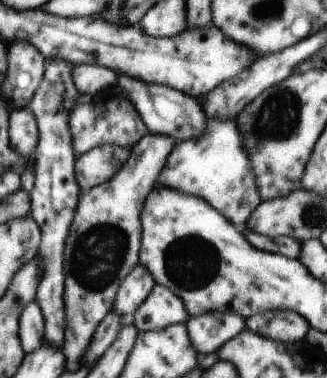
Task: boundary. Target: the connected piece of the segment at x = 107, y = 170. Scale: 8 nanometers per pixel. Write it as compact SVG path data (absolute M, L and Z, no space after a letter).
M117 145L111 146L111 164L109 164L107 146L91 148L89 152L76 156L74 176L77 176L76 183L81 184L81 192L86 192L87 188L93 188L101 182L107 182L122 167L129 154L131 154L131 146L121 150Z

